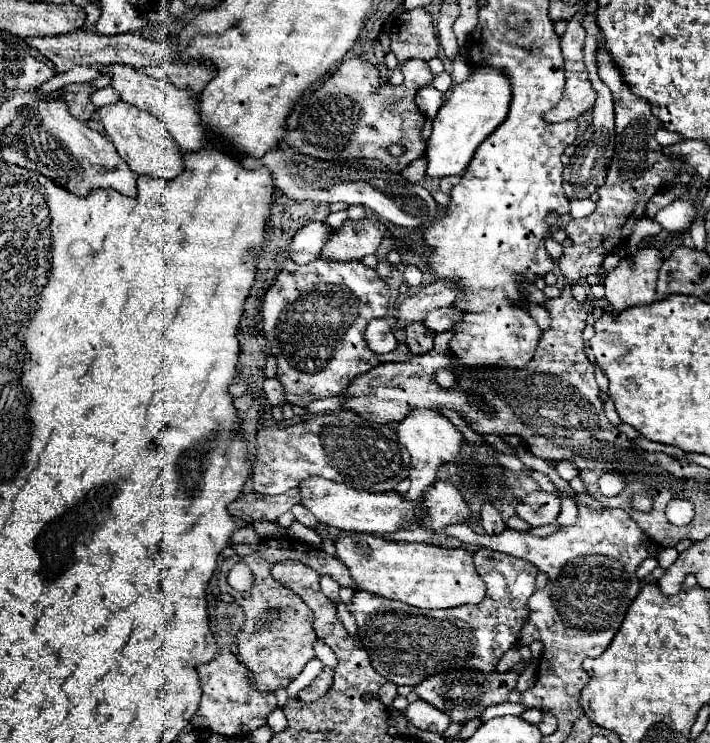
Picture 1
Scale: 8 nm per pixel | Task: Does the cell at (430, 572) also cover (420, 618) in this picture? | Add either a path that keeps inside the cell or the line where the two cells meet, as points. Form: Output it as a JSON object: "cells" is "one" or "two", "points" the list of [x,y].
{"cells":"two","points":[[370,593],[386,597],[387,599],[402,601],[404,604],[423,609],[450,609],[466,604],[479,604],[480,602]]}

